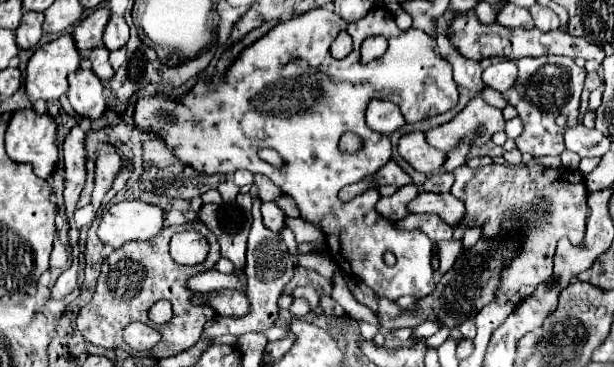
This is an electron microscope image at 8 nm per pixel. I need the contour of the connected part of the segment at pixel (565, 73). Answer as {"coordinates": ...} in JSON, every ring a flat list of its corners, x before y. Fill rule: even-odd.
{"coordinates":[[543,55,543,57,523,57,519,63,519,77,507,93,503,93,505,101,513,105,519,111,519,117,525,123,523,131,515,140,519,151,531,153,533,157,541,155,561,155,565,151,563,145,563,133,565,129,555,123,555,119,565,113,567,115,567,127,577,125,579,117,579,97,583,91,585,81,585,69,577,67,571,57,559,57,559,55]]}

